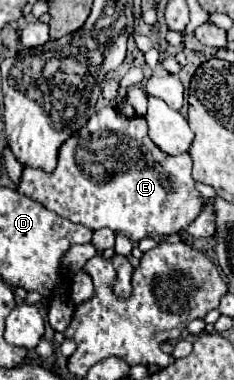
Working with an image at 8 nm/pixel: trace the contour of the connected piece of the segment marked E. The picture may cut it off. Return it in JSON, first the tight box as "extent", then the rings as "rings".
{"extent":[17,105,203,241],"rings":[[[107,105],[99,109],[71,139],[59,147],[57,169],[53,173],[23,167],[21,183],[17,191],[29,199],[43,203],[57,215],[81,223],[95,231],[109,227],[115,233],[125,235],[131,241],[141,241],[145,237],[165,237],[181,229],[187,229],[203,209],[203,195],[195,189],[195,179],[191,177],[191,155],[167,155],[155,147],[147,135],[145,117],[121,117],[115,107]]]}

